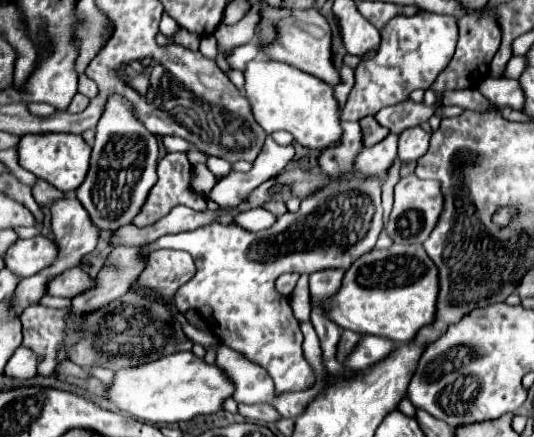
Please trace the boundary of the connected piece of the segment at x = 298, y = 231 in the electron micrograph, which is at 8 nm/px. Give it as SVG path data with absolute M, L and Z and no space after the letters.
M357 177L351 183L343 183L343 185L333 183L325 187L323 193L319 193L319 197L309 197L307 201L301 201L301 209L297 213L281 215L279 221L265 231L253 233L239 227L235 221L231 221L229 225L213 223L207 227L199 227L195 231L163 235L155 243L151 243L151 247L147 247L147 253L155 249L181 249L191 253L197 265L197 273L175 295L175 303L179 311L187 311L187 309L201 311L205 323L209 323L209 327L221 339L221 343L237 353L243 353L253 363L265 365L261 357L277 357L277 393L303 391L315 385L315 377L307 361L303 369L303 351L301 351L303 335L299 323L293 317L291 307L287 307L288 302L280 302L282 295L274 290L274 283L279 275L293 273L293 271L303 271L303 273L313 273L319 269L347 271L361 255L369 253L375 247L375 241L383 229L381 217L383 217L381 181L377 179L363 181Z

